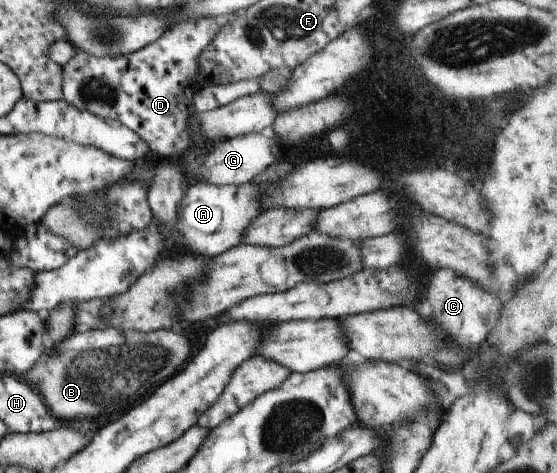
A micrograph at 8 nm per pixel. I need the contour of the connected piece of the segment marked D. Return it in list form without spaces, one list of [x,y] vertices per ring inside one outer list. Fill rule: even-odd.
[[[201,16],[184,19],[168,27],[154,42],[112,58],[96,58],[75,50],[74,56],[61,66],[62,98],[78,110],[122,123],[136,133],[155,156],[181,155],[190,143],[186,130],[197,58],[223,23],[224,20]]]

